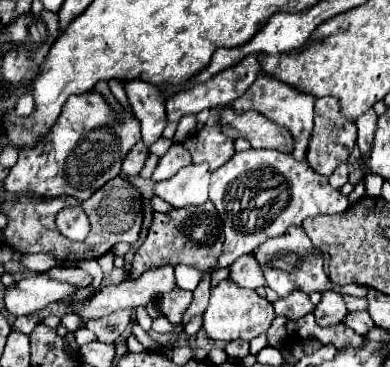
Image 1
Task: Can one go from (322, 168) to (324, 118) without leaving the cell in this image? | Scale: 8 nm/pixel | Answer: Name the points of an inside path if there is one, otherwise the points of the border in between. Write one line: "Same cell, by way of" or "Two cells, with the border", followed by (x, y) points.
Same cell, by way of (323, 143)

